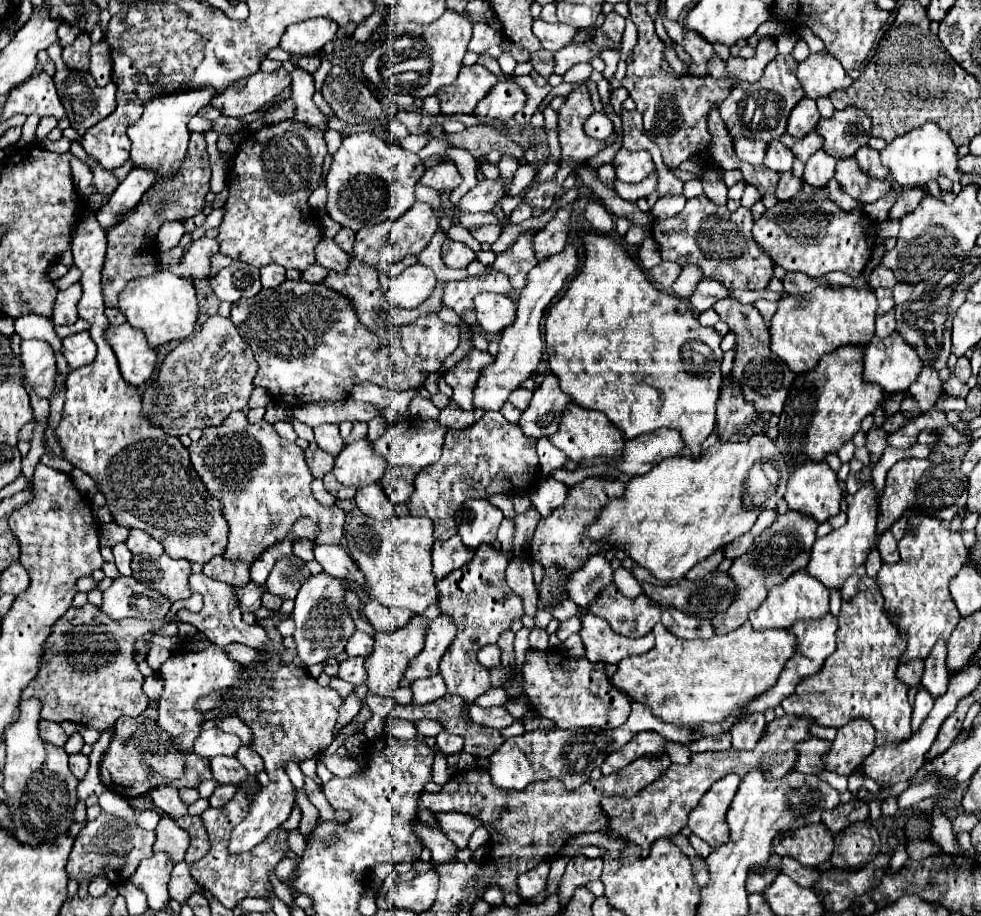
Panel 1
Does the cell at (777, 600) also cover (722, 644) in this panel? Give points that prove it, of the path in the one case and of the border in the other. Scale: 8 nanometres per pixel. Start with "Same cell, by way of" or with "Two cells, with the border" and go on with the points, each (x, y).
Two cells, with the border (748, 622), (750, 622), (750, 625), (752, 625), (754, 631), (759, 632), (768, 629), (790, 630)

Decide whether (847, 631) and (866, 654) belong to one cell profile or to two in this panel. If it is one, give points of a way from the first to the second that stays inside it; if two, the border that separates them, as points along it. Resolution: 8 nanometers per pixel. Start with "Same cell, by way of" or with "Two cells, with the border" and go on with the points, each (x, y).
Same cell, by way of (858, 640)

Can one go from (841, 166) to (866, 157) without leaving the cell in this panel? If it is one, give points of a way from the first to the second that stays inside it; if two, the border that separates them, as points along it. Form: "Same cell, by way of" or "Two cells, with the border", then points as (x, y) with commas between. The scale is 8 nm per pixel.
Two cells, with the border (853, 157), (856, 158), (858, 167), (868, 177), (879, 180), (889, 179)

